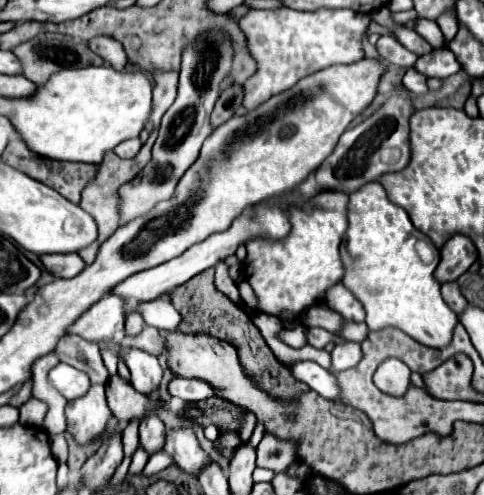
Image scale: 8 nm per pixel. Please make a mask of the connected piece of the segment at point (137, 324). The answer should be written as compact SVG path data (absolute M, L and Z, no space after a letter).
M128 314L126 316L126 324L124 324L124 330L126 330L126 336L136 336L140 330L142 330L142 324L144 320L138 316L138 314Z

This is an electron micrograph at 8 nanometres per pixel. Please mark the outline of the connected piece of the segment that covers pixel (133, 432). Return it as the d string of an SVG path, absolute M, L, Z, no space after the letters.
M132 420L128 428L122 432L122 446L124 446L124 456L132 458L138 448L138 420Z

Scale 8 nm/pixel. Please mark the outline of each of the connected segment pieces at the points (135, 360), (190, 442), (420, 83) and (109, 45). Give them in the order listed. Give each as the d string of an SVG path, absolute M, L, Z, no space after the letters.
M114 344L112 346L116 350L118 356L122 356L126 360L126 366L130 368L130 374L132 374L132 388L140 394L152 394L160 382L162 382L162 368L158 364L158 358L148 354L148 352L142 352L142 350L124 350L120 344Z
M190 428L170 430L166 434L164 450L174 458L176 466L196 478L210 464L210 456L198 446L198 440Z
M410 68L410 70L404 74L402 84L404 84L404 88L408 88L408 90L410 90L410 92L414 92L414 94L426 94L426 92L428 92L426 76L416 74L416 70L414 70L414 68Z
M98 36L90 42L90 50L96 52L114 70L126 68L126 54L124 54L124 48L122 48L120 42L110 40L108 36Z

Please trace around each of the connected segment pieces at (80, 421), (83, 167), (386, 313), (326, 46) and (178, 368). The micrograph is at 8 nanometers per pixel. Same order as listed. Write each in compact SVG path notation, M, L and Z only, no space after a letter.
M92 386L84 398L66 404L66 432L74 436L80 446L96 440L112 420L112 412L106 406L104 386Z
M16 134L12 136L12 140L8 140L2 160L8 166L24 172L26 176L54 188L70 202L80 200L80 192L84 184L88 184L88 180L96 174L94 164L90 166L84 162L56 162L56 160L52 162L48 158L34 154L26 148L26 144Z
M368 182L364 188L352 192L348 202L348 230L346 230L346 250L348 258L344 258L344 278L342 284L356 296L356 300L366 310L366 324L370 330L380 330L386 326L400 328L414 340L424 346L442 348L452 340L452 328L458 324L458 316L444 304L440 294L440 284L432 276L438 262L440 251L430 239L418 232L406 210L392 204L378 182Z
M290 8L248 10L238 26L246 36L246 48L256 60L256 72L244 84L246 110L252 110L276 92L292 88L304 76L332 64L350 64L364 58L362 40L372 22L370 14L352 12L348 8L320 8L314 12L298 12Z
M160 332L166 342L166 352L162 354L166 358L166 366L174 376L180 378L198 378L208 382L216 396L242 406L250 412L260 412L260 388L246 376L246 372L240 368L240 360L236 354L236 348L232 344L222 342L208 334L182 334L182 332Z

